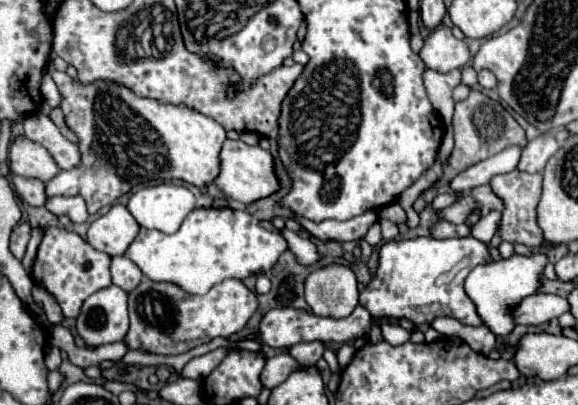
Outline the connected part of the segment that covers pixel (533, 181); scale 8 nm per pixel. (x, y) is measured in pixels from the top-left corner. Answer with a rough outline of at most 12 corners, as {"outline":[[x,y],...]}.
{"outline":[[514,170],[494,176],[490,188],[504,202],[508,238],[540,246],[536,206],[542,174]]}

